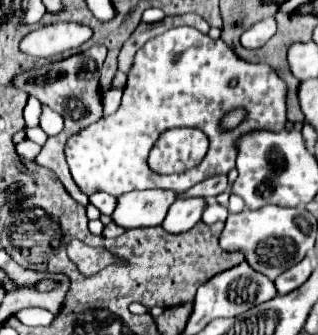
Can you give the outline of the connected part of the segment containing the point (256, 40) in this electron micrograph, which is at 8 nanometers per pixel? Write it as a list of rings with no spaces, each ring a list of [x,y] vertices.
[[[269,16],[269,18],[257,22],[255,26],[251,26],[249,30],[245,30],[241,36],[241,44],[245,48],[261,48],[275,32],[277,32],[275,16]]]

